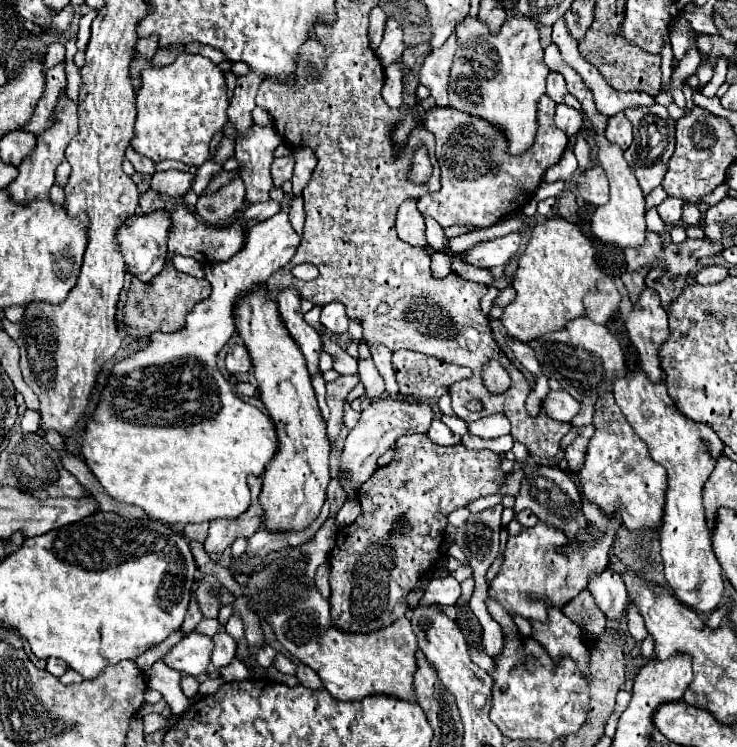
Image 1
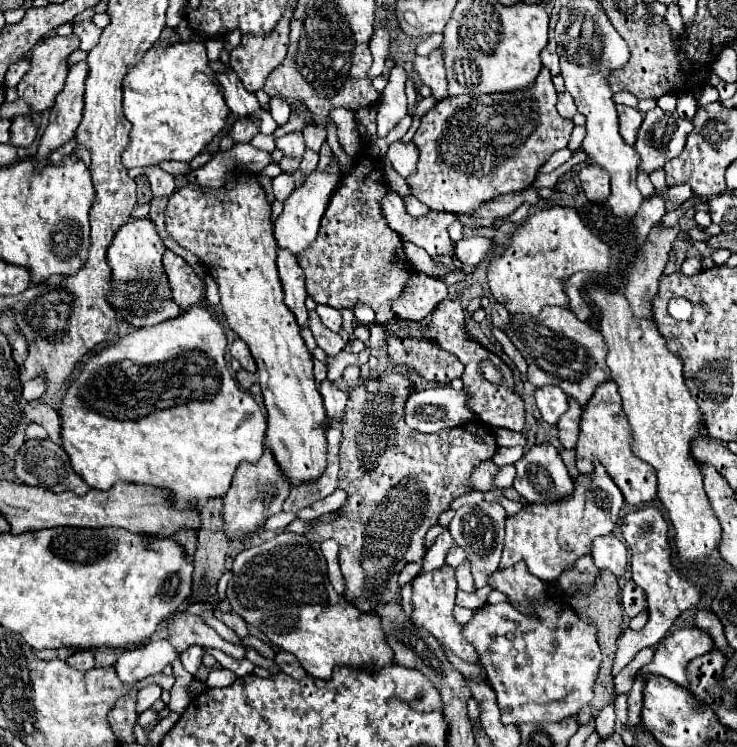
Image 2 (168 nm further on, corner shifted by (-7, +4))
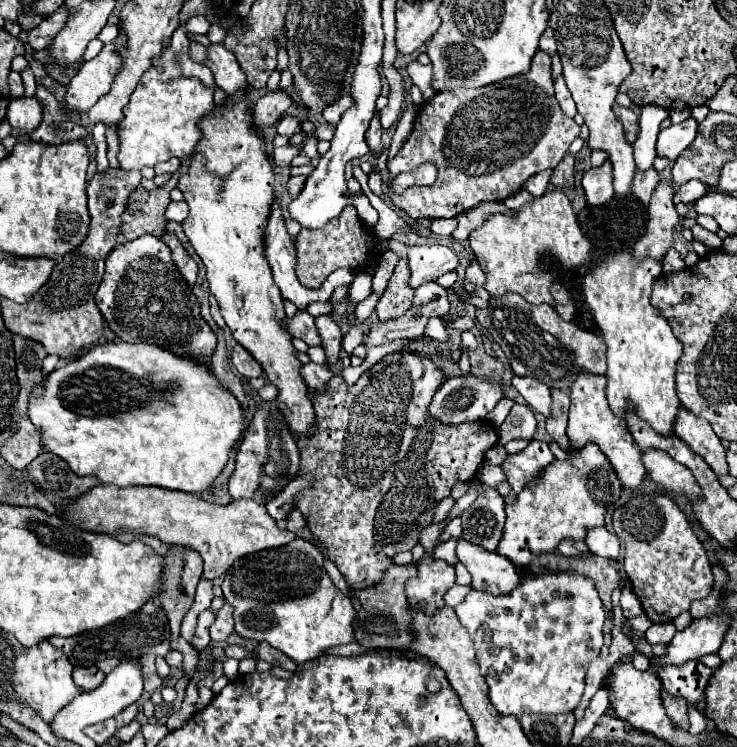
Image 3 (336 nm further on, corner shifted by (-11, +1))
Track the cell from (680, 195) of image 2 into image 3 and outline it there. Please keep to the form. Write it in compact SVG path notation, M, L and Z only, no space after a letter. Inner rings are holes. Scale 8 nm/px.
M690 180L686 184L682 184L676 194L674 194L674 204L694 204L700 196L704 196L708 192L708 188L704 184L700 184L698 180Z

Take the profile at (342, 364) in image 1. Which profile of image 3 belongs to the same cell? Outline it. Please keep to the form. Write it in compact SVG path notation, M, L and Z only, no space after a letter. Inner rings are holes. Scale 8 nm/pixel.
M306 310L298 312L294 318L286 318L284 326L296 336L302 338L308 346L322 346L322 338L316 332L316 324L314 324L314 316L310 316Z

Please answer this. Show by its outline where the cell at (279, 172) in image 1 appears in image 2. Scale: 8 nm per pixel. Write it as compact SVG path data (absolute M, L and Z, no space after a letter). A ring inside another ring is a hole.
M294 131L294 133L288 133L284 137L278 137L276 139L276 147L284 151L284 155L292 155L292 157L302 157L304 155L304 137L302 137L302 131Z

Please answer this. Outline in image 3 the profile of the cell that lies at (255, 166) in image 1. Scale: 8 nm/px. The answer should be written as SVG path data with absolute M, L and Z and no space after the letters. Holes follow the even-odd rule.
M222 44L208 46L208 52L210 52L210 62L206 62L206 66L212 70L216 86L222 88L226 96L234 96L240 90L248 90L246 76L240 70L232 52L228 52Z

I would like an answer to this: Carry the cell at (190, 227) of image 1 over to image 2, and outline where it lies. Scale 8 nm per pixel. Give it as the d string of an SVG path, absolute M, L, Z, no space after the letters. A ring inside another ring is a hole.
M230 173L224 187L208 189L196 183L186 183L168 201L166 207L166 229L168 233L188 251L192 251L208 269L210 277L218 285L220 307L230 329L248 345L256 365L258 383L264 395L264 407L268 413L266 445L272 449L280 469L286 473L290 483L310 481L322 475L326 469L326 409L318 393L318 385L312 375L312 355L300 337L300 329L290 309L284 305L284 293L276 269L278 245L272 233L270 203L258 179L254 175Z

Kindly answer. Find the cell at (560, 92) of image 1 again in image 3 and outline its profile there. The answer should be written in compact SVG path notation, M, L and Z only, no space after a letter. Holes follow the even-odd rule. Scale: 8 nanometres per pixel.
M546 28L544 36L540 38L540 50L546 52L548 56L554 56L554 54L556 54L556 40L554 40L552 28Z

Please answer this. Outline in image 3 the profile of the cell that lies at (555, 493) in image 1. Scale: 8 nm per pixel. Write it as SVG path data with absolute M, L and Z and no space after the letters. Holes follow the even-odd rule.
M532 440L520 454L508 456L502 462L502 468L508 476L510 486L514 488L514 492L522 492L522 488L526 488L536 476L540 476L540 472L544 468L548 468L554 462L554 454L550 452L548 442L538 442Z

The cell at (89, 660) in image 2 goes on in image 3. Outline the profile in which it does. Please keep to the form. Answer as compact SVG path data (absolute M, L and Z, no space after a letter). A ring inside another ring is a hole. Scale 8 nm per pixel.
M76 666L74 668L74 674L72 674L74 682L84 688L84 690L92 690L92 688L98 688L104 680L104 674L96 668L96 666L90 666L90 668L84 668L84 666Z

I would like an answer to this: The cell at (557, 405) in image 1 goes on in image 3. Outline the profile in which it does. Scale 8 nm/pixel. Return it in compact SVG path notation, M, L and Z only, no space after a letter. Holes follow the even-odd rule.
M514 376L512 384L518 388L518 392L524 396L526 404L530 404L532 410L544 414L546 418L552 414L552 394L544 382L530 378L530 376L526 376L526 378Z

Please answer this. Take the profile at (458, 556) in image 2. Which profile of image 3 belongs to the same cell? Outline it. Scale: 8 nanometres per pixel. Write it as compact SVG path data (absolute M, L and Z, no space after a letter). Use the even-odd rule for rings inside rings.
M448 538L446 542L440 542L440 546L436 548L434 552L434 558L440 558L440 560L446 560L448 564L458 564L458 556L456 556L456 544L458 544L458 538Z

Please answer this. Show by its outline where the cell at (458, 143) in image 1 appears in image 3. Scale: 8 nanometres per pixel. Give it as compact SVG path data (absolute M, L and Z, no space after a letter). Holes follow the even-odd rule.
M536 52L532 60L532 68L524 76L514 76L496 84L488 84L484 88L454 88L438 92L430 102L418 110L414 130L408 142L402 146L396 158L388 162L390 178L398 172L412 172L420 164L436 164L438 178L430 186L410 186L402 196L388 190L388 196L396 208L402 208L412 220L420 216L428 218L454 218L480 202L486 200L506 200L508 196L522 190L524 182L546 170L558 166L558 162L566 156L568 146L578 138L580 126L564 116L554 96L554 82L552 82L552 68L550 58L544 52Z

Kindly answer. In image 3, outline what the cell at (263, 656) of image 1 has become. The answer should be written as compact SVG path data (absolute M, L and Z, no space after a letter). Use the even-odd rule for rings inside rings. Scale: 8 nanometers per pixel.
M224 604L224 606L218 610L216 622L210 626L210 638L212 638L212 640L222 642L222 640L226 640L226 638L234 632L232 612L234 612L234 608L232 608L230 604Z

